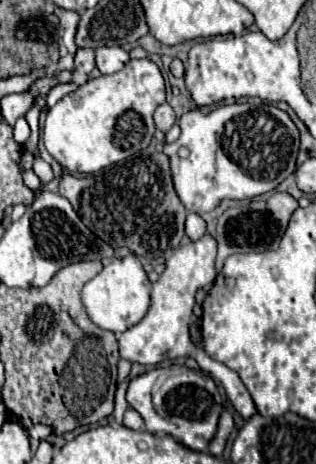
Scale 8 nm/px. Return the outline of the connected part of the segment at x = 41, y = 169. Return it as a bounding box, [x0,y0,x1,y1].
[34,157,52,181]

